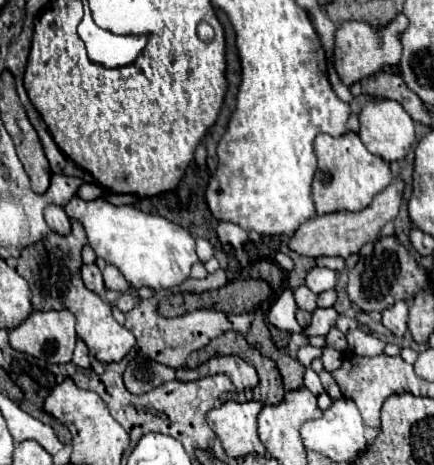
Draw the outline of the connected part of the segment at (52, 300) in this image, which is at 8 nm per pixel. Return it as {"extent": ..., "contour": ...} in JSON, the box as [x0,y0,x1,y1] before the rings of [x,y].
{"extent":[17,219,135,363],"contour":[[[71,219],[71,233],[59,235],[49,231],[37,243],[25,247],[17,259],[17,271],[29,281],[33,293],[33,305],[39,311],[69,309],[77,317],[77,335],[89,347],[89,353],[101,363],[121,361],[129,349],[135,345],[135,337],[123,325],[119,325],[111,315],[111,305],[103,301],[97,293],[89,291],[81,279],[81,249],[87,245],[85,231],[77,219]]]}

